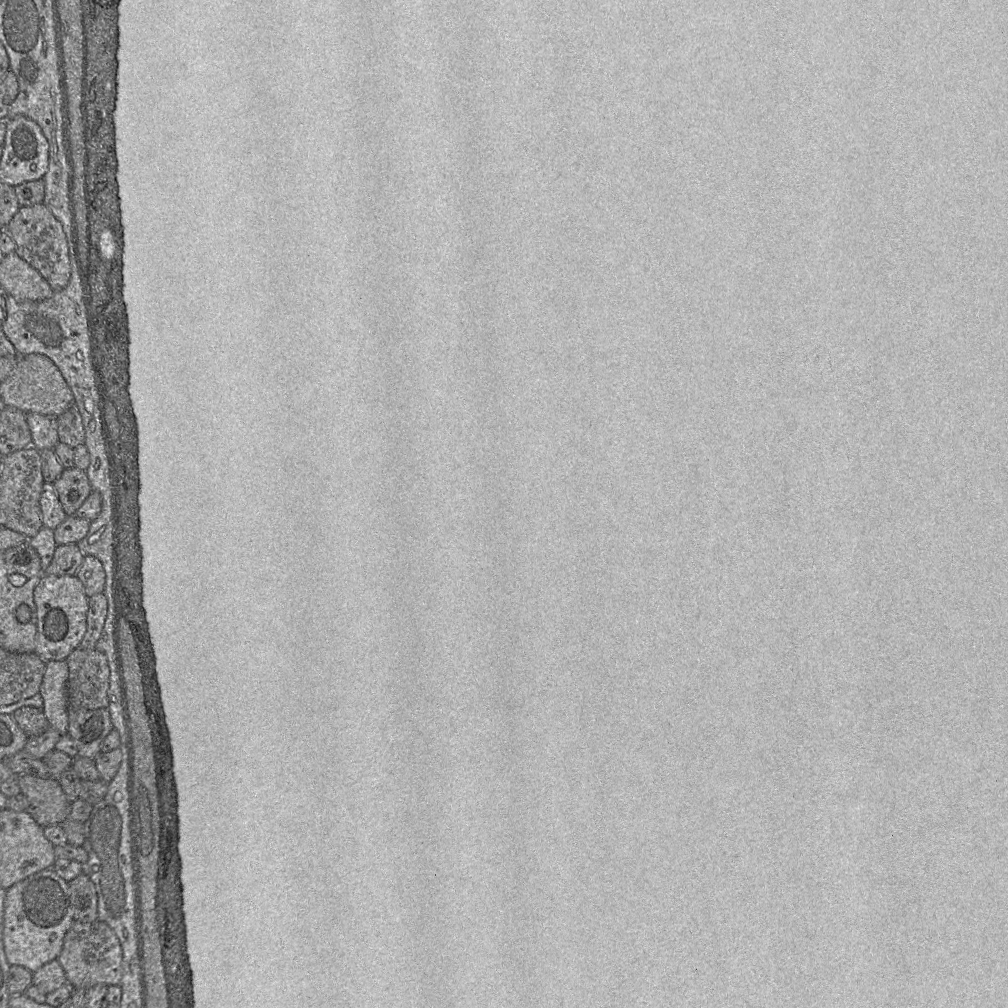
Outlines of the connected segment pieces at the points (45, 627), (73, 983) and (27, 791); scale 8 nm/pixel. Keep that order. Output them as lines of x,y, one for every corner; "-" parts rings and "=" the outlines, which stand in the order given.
45,575
34,589
37,610
35,653
45,662
65,661
81,643
87,629
88,597
74,576
=
74,921
64,937
62,951
57,958
67,984
74,990
87,990
97,985
119,986
122,978
122,950
113,930
101,921
81,923
=
18,776
21,793
27,801
27,812
41,827
60,825
68,818
70,801
62,790
58,777

